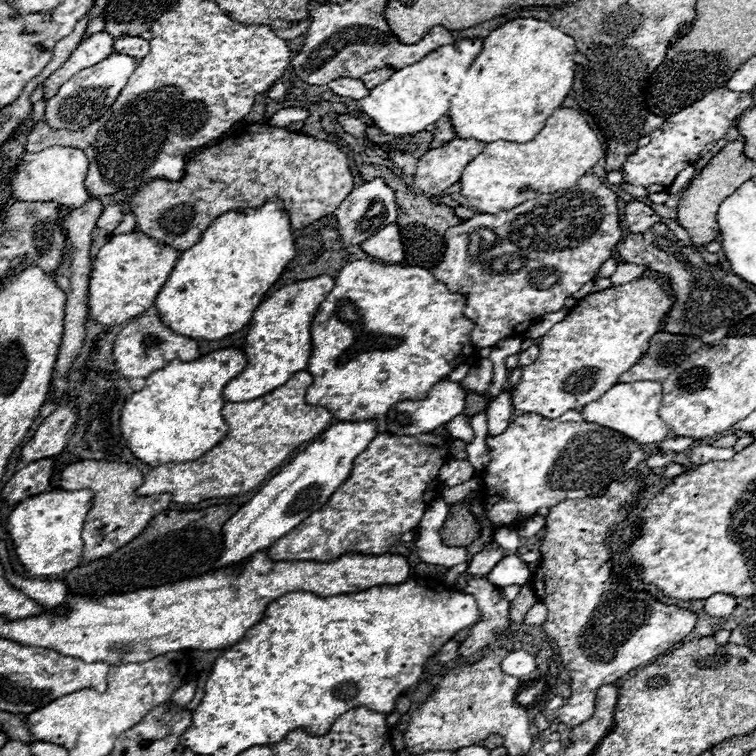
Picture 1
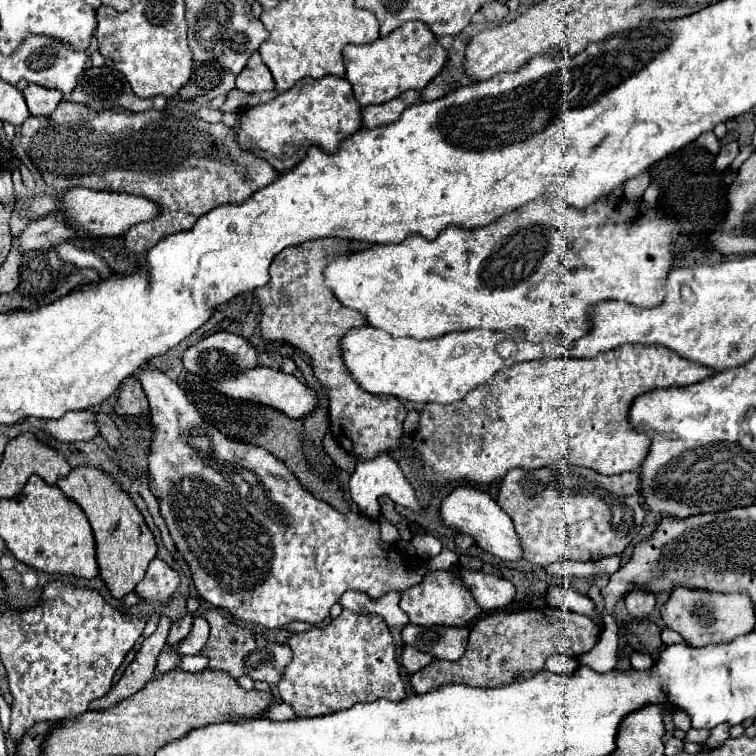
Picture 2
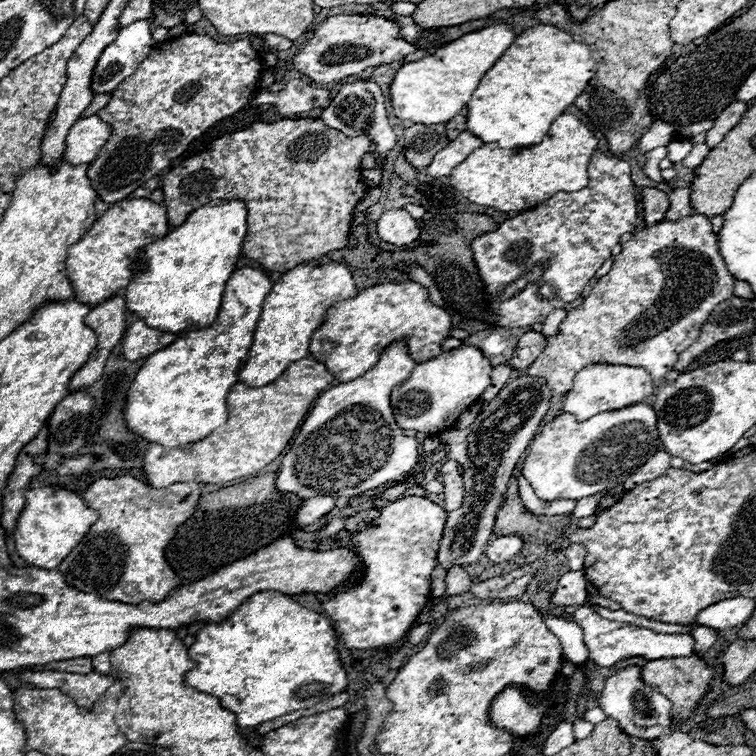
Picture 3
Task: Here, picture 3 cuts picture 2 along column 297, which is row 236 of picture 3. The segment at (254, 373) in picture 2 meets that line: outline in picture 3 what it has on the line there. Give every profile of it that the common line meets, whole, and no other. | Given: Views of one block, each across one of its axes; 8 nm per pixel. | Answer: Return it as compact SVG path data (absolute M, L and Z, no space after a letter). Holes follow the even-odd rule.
M386 210L376 222L376 234L380 240L402 248L418 240L420 228L406 210Z

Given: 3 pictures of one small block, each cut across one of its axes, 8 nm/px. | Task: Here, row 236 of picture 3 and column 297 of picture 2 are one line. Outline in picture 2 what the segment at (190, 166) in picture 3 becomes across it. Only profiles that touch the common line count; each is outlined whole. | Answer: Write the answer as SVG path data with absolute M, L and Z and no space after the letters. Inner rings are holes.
M334 238L308 240L294 248L286 248L278 254L278 266L270 268L270 282L254 290L254 294L258 296L262 306L262 336L266 340L284 340L308 356L312 374L318 378L322 390L328 396L330 432L336 442L356 458L370 458L378 452L390 452L400 446L400 438L404 434L402 422L406 418L407 410L404 404L393 396L386 395L384 404L382 396L368 394L344 372L338 352L340 336L346 330L364 326L368 322L360 312L340 304L332 290L324 284L322 268L328 264L330 256L340 252L348 252L348 244ZM282 294L290 298L288 304L282 304Z

